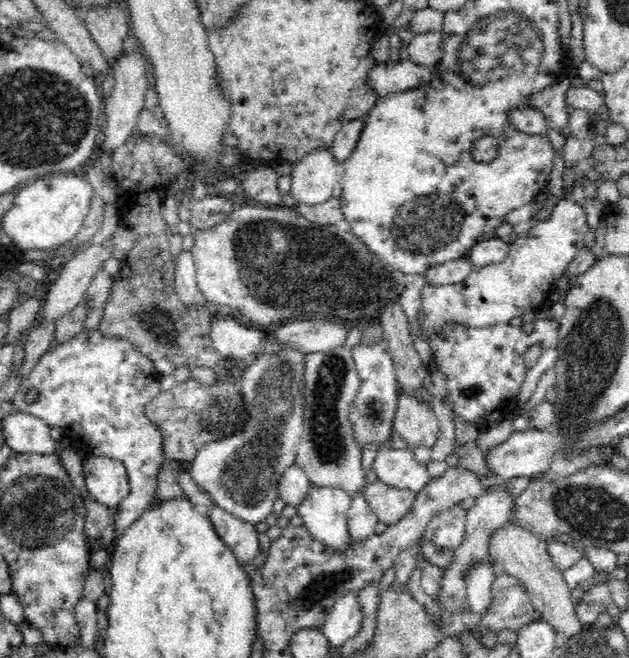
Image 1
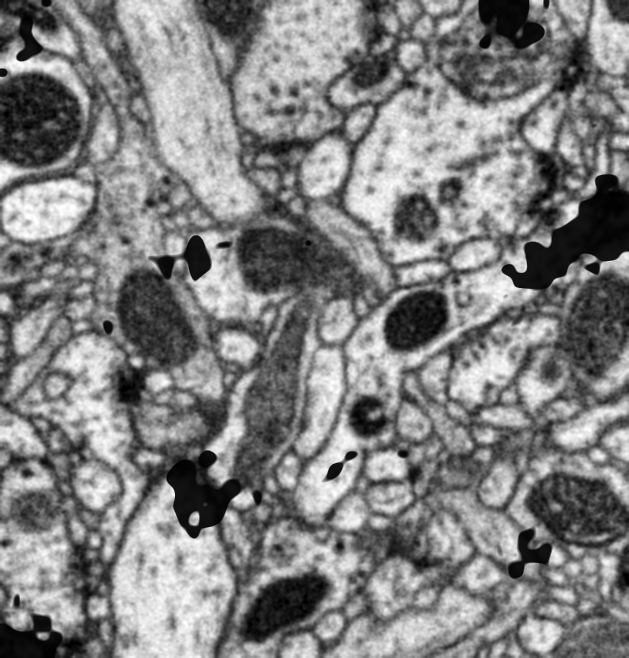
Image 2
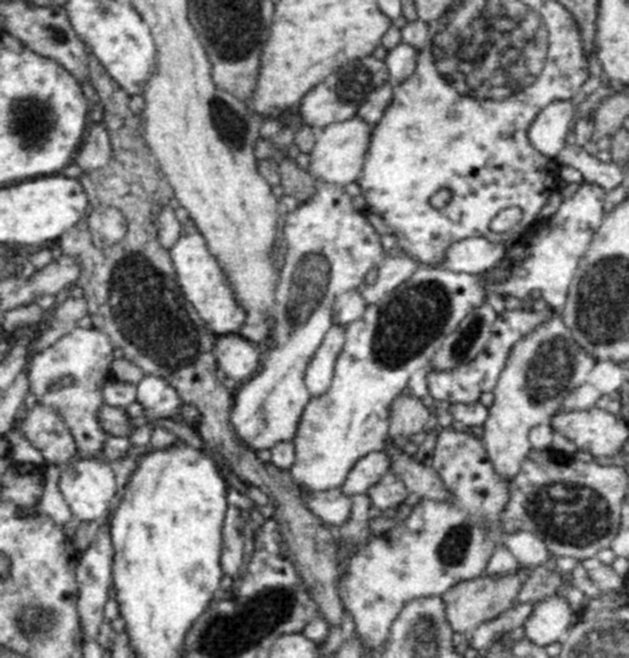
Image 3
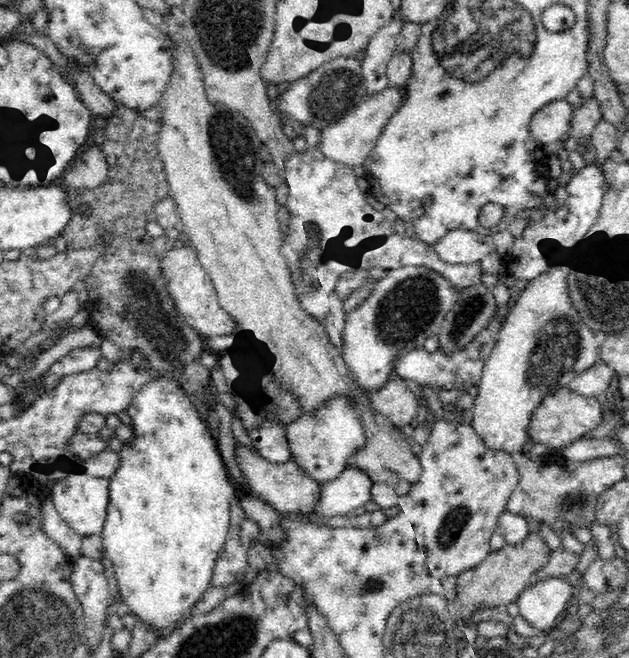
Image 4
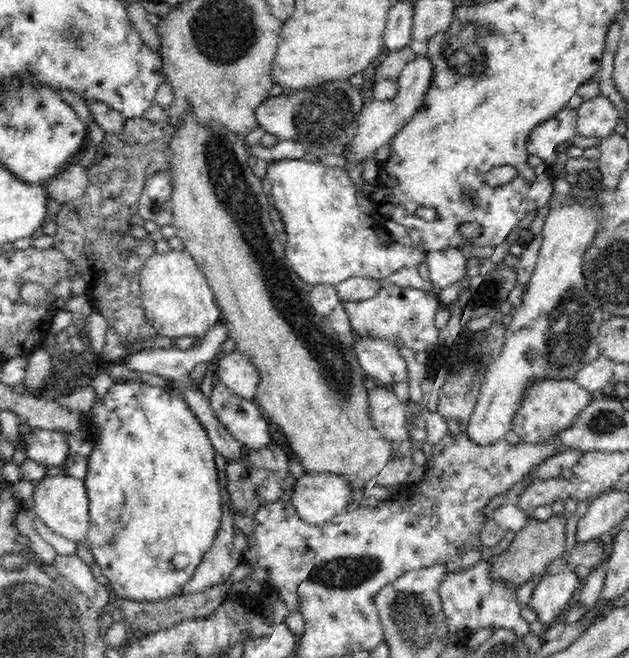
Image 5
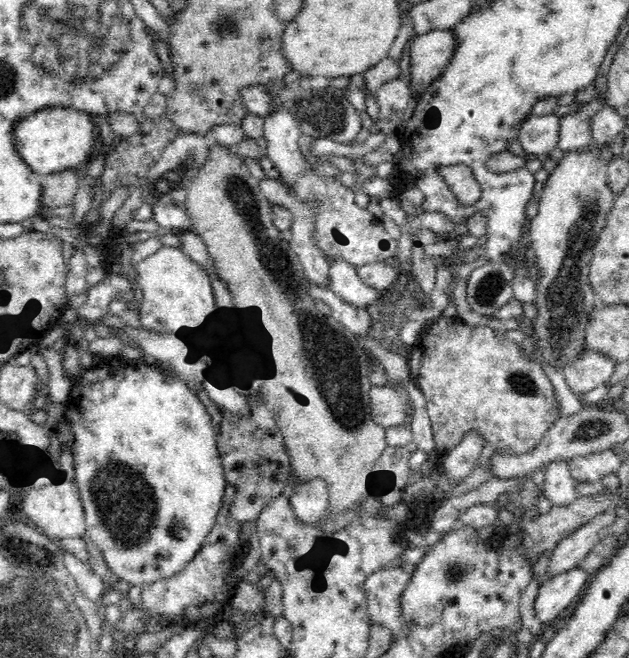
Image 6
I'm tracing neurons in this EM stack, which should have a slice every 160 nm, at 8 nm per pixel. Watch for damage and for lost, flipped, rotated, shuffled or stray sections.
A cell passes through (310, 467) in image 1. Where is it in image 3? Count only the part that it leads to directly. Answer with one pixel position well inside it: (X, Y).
(318, 377)

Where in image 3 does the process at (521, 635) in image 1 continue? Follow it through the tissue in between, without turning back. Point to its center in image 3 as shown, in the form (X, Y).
(550, 622)

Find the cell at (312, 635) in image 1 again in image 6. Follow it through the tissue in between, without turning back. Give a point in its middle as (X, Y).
(258, 649)

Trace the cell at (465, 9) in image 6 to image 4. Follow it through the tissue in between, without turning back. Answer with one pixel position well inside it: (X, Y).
(427, 0)

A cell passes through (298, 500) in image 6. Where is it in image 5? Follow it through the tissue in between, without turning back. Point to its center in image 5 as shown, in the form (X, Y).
(318, 498)

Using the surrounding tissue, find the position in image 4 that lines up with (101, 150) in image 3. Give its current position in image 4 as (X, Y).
(104, 158)

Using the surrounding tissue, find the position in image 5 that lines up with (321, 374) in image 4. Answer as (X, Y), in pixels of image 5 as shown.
(314, 373)

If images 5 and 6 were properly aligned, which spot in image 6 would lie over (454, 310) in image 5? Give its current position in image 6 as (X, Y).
(458, 303)

